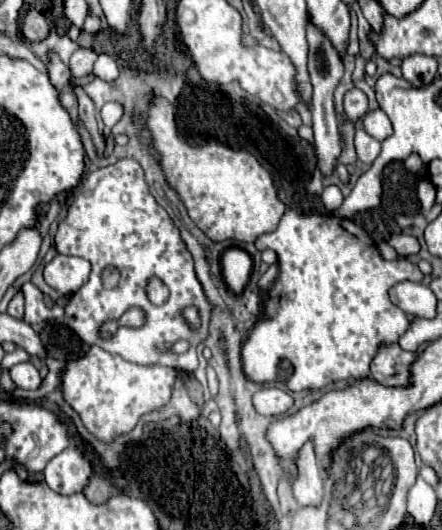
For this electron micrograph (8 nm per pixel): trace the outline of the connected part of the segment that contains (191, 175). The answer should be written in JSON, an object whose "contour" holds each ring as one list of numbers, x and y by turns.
{"contour":[[153,100,147,126,153,132,155,148,161,152,163,170,169,184,179,192,191,220,205,236,209,236,213,242,255,242,255,238,261,234,273,232,273,228,277,228,285,212,285,204,279,200,269,172,265,172,265,168,253,160,252,154,221,146,217,142,189,146,177,134,175,108,167,100]]}

